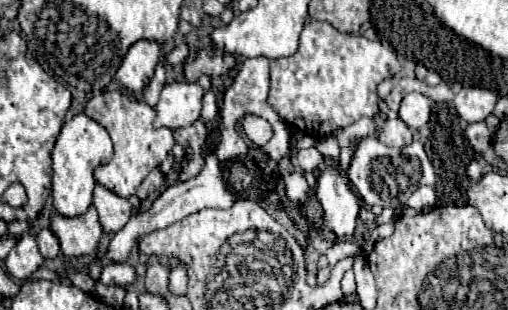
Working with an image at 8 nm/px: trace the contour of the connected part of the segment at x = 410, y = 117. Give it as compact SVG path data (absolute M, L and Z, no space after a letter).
M412 92L402 98L398 116L402 122L406 122L408 128L420 128L430 120L432 106L434 106L434 102L430 98L422 96L418 92Z

